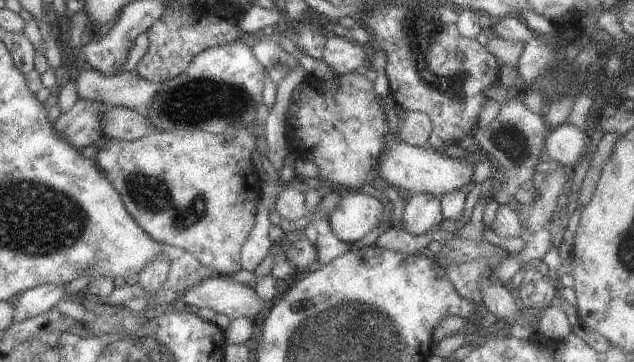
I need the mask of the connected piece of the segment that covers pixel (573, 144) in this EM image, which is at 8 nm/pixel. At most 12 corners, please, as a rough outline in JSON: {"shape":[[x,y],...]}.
{"shape":[[566,122],[544,138],[544,158],[562,166],[586,156],[588,136]]}

